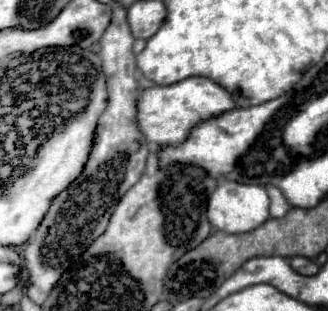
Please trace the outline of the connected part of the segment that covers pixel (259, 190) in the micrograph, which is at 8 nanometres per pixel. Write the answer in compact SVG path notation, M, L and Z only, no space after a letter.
M220 181L208 201L208 221L216 231L228 235L240 235L254 231L270 217L270 197L262 185L246 185L238 181Z

